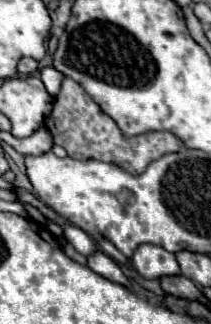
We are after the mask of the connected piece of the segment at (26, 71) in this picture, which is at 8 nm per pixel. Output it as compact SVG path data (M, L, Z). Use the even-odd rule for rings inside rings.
M23 57L19 61L19 67L17 67L19 75L31 75L31 73L37 73L37 69L39 69L39 63L35 59L31 59L31 57Z

